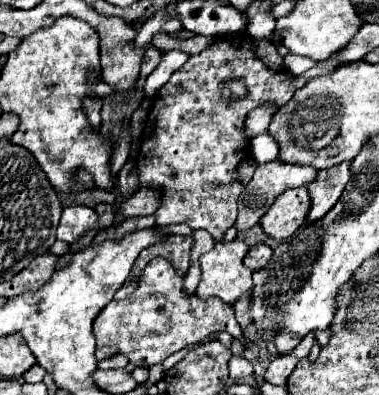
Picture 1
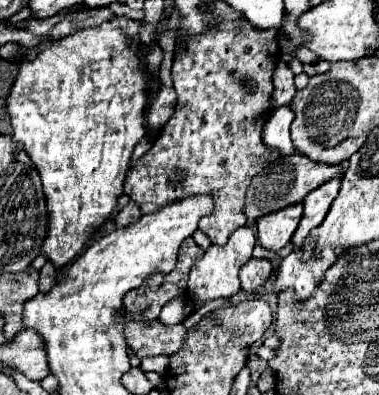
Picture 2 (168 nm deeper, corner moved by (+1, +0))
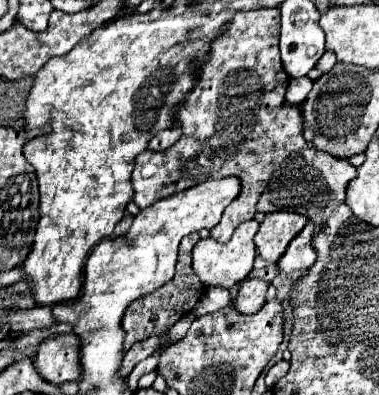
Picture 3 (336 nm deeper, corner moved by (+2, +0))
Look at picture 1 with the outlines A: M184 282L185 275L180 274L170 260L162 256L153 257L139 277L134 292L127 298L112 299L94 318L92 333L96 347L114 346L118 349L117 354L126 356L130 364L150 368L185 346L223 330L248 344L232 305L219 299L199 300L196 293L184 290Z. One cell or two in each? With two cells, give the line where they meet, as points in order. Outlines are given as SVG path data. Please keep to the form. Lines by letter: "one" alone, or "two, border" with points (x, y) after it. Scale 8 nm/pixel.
A: one

